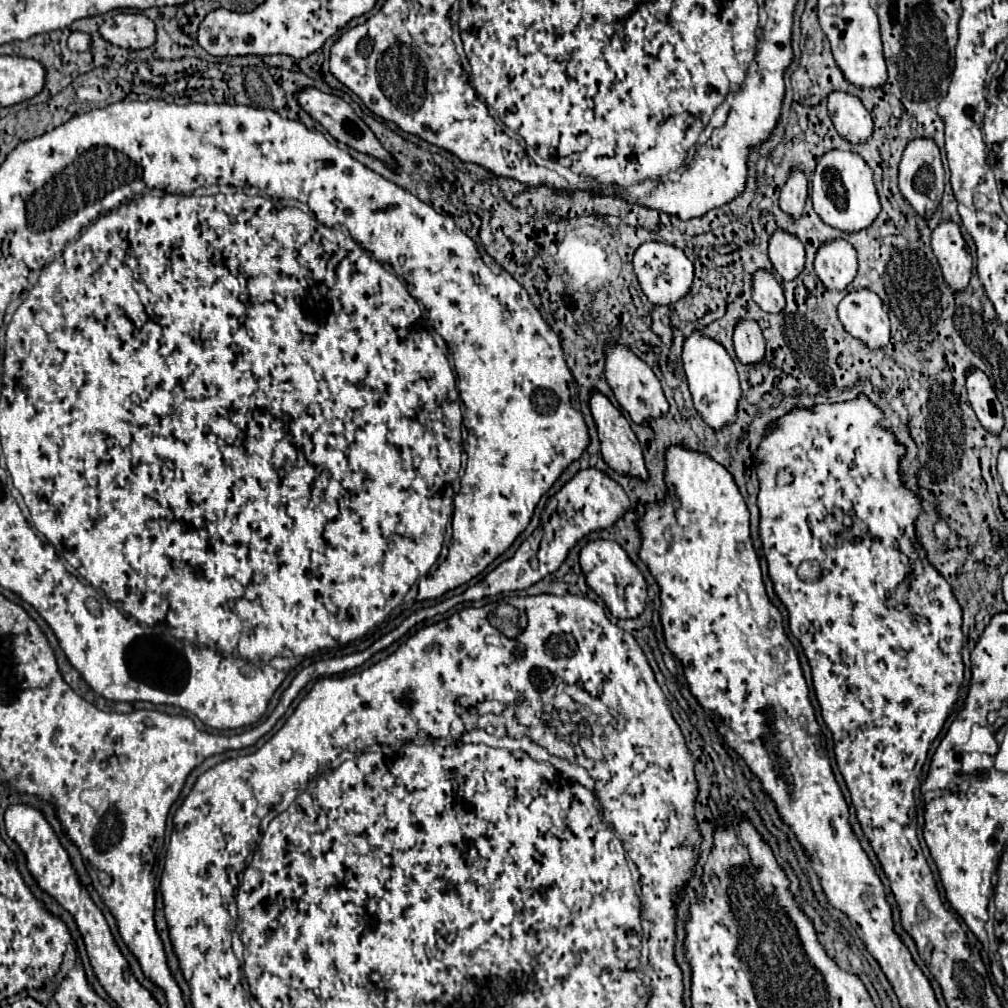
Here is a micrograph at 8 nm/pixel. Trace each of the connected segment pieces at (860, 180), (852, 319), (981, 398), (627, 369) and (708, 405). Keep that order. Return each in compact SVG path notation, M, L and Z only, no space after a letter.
M831 149L819 157L815 175L811 179L811 201L815 213L835 229L857 231L865 229L879 215L879 195L873 183L873 171L865 159L855 151Z
M869 289L849 291L839 303L839 321L845 329L871 349L889 343L889 317L877 293Z
M969 367L967 371L967 395L983 427L991 433L999 433L1003 429L1003 409L989 377L977 367Z
M619 343L605 345L605 377L619 405L631 415L635 423L641 423L647 417L661 417L661 413L669 409L669 403L665 401L665 395L661 391L659 379L655 377L651 367L645 361L641 361L627 345L619 345Z
M693 331L683 341L683 369L693 395L693 403L697 405L697 411L701 413L703 421L713 429L721 429L723 425L733 423L741 389L739 389L737 369L725 347L715 339L705 337L701 331Z

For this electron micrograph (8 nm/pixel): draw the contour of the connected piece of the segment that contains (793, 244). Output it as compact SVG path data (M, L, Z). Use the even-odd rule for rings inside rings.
M777 229L769 237L769 259L783 281L799 277L805 265L805 247L797 235Z

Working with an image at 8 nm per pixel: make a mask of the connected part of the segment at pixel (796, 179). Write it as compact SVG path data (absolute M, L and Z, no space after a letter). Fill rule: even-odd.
M793 169L789 173L787 183L779 193L779 207L791 217L799 217L807 199L807 177L801 169Z

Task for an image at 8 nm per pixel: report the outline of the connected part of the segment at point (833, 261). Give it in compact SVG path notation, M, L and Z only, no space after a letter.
M835 239L819 247L815 255L815 273L831 291L845 289L857 273L857 253L845 239Z

